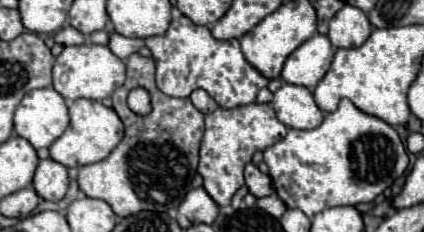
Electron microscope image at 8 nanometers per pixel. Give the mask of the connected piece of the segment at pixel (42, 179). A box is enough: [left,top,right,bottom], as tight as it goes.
[32,159,68,201]

